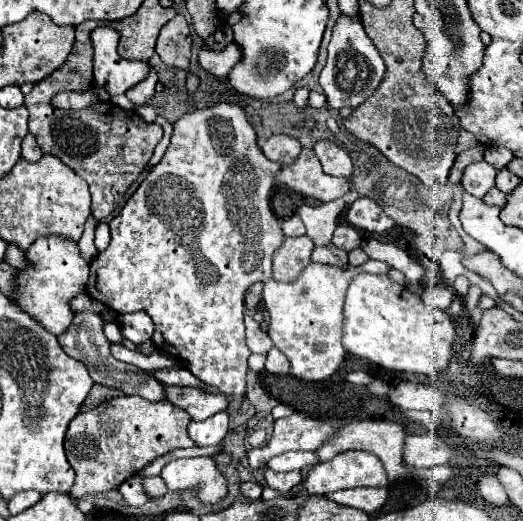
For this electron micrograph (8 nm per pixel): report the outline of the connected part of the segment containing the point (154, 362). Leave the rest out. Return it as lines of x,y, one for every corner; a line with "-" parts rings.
112,344
110,350
112,350
112,356
116,360
134,364
140,370
146,370
146,372
156,372
156,370
162,370
162,368
174,368
174,366
178,366
178,362
172,356
166,356
166,354
160,354
160,352
152,352
152,354
146,356
142,352
130,350
130,348
122,346
122,344

